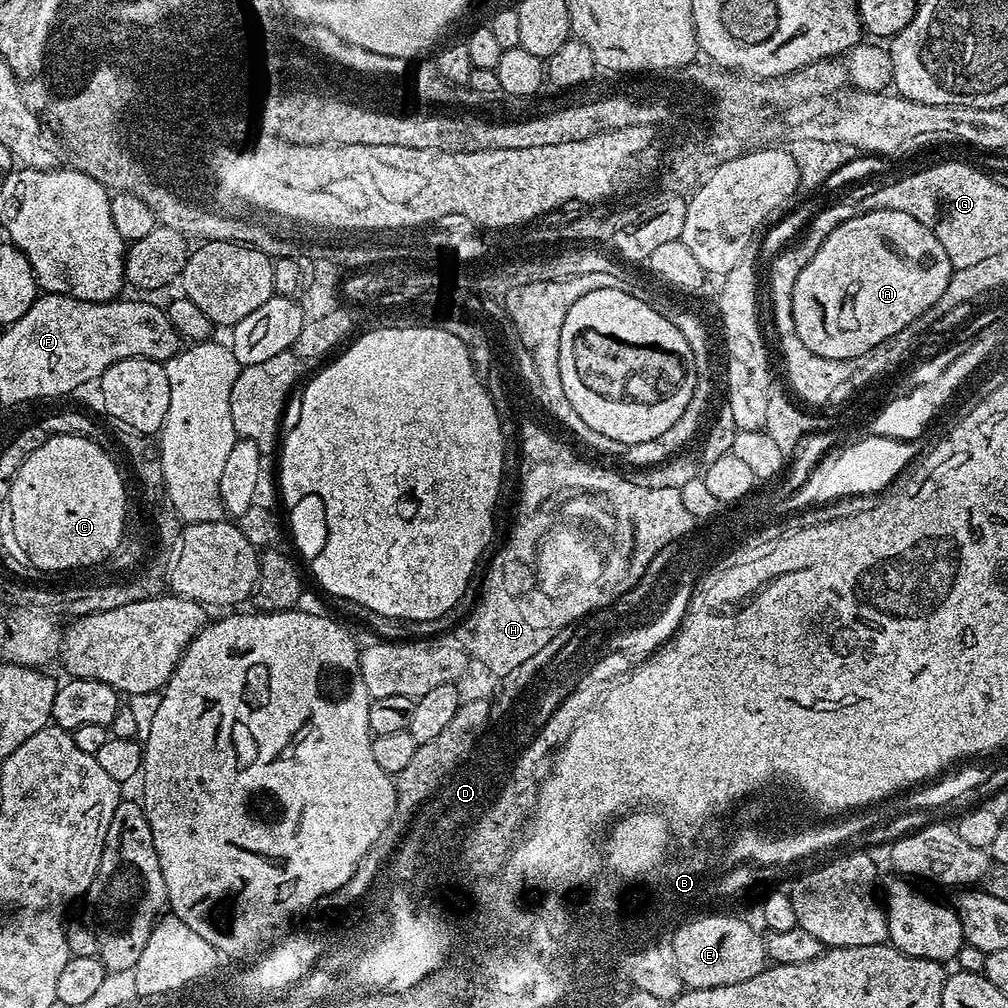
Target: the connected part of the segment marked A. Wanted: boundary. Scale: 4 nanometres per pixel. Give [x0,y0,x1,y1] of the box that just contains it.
[792,208,953,358]

